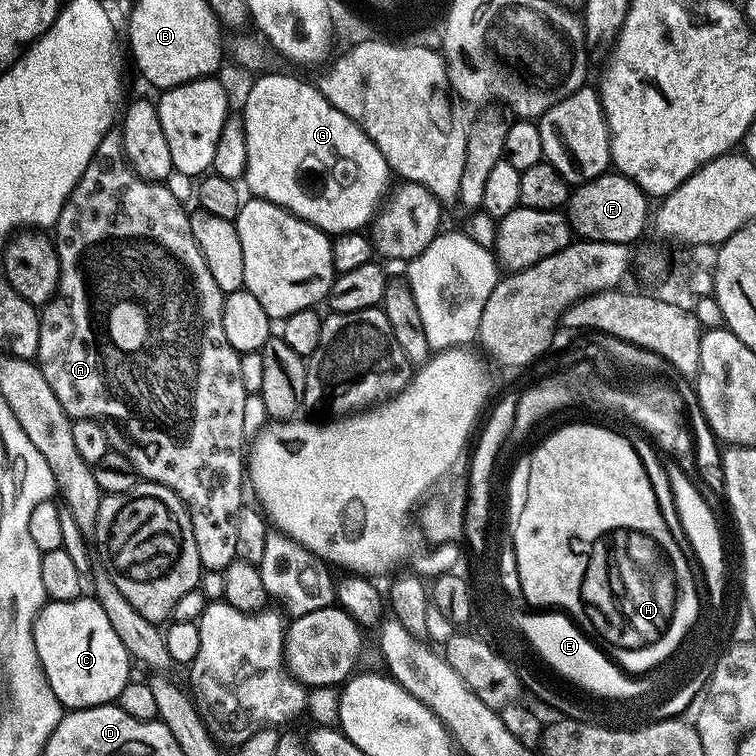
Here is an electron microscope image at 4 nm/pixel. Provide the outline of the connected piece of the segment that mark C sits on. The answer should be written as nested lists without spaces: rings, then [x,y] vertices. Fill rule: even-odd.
[[[93,598],[53,600],[45,603],[32,621],[32,647],[38,650],[38,658],[50,682],[50,690],[54,690],[58,702],[64,705],[65,709],[93,708],[99,704],[119,701],[122,690],[128,685],[128,652],[118,640],[118,635],[114,634],[105,611]]]

